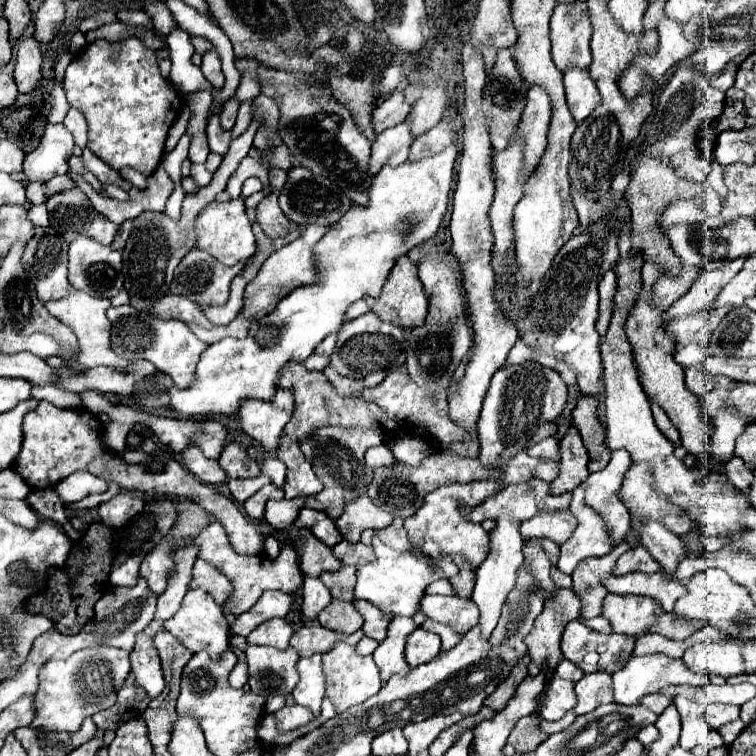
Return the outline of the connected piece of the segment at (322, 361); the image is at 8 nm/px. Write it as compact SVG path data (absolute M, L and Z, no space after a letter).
M322 354L310 356L310 358L304 362L304 366L306 366L308 370L324 370L328 364L330 364L330 356L322 356Z

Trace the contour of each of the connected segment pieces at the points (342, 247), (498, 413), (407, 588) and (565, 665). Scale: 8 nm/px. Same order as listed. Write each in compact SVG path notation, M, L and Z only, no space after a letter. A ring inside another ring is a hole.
M446 146L442 152L436 152L432 156L426 156L418 162L404 162L400 166L384 166L376 178L372 188L368 190L368 206L352 206L344 220L338 220L334 226L330 226L328 234L316 244L316 264L320 264L320 284L314 284L312 288L298 288L296 292L288 294L280 304L270 312L268 316L254 320L250 324L250 334L246 338L224 338L212 346L208 346L202 352L202 358L198 362L194 380L188 388L180 390L176 386L168 388L170 402L166 410L174 412L178 418L196 418L196 416L232 416L240 410L240 402L244 398L258 398L258 400L272 400L278 390L278 378L280 370L286 362L296 360L304 362L316 346L332 332L338 332L344 312L350 304L364 296L380 296L380 290L392 270L392 264L396 262L396 256L406 254L412 246L432 238L442 222L442 216L448 208L450 190L452 190L452 170L458 156L456 146ZM404 216L416 216L416 228L412 228L412 236L404 236L400 232L400 220Z
M530 360L510 368L502 368L492 376L490 388L482 402L482 412L478 418L478 442L482 464L496 468L504 456L524 450L524 444L532 438L540 424L552 422L566 404L566 384L556 370L544 368L538 362Z
M376 536L372 538L374 548L374 560L358 566L356 572L356 588L354 588L354 600L368 600L376 604L380 610L400 616L414 616L414 612L420 608L420 598L424 596L424 590L430 582L440 578L452 578L458 568L452 564L452 560L444 558L440 564L432 562L424 552L410 550L410 552L398 552L394 548L388 548Z
M562 660L562 662L558 664L558 668L556 668L556 676L566 678L566 680L572 680L572 682L578 682L578 680L584 676L584 672L582 672L578 666L574 666L572 662Z

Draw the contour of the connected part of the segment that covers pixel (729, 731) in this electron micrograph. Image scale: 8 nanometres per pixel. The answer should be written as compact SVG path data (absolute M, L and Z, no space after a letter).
M736 720L736 722L730 722L730 724L726 724L726 726L720 726L720 728L718 728L718 734L722 736L724 746L730 746L732 740L740 734L742 728L744 728L744 722L742 722L742 720Z

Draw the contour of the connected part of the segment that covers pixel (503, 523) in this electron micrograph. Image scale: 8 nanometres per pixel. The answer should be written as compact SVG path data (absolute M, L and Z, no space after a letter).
M508 516L498 518L496 528L490 532L490 554L484 560L484 564L480 566L480 570L476 570L476 586L472 592L472 602L480 608L478 624L480 624L484 636L490 636L492 630L496 628L502 606L506 602L506 596L516 586L516 574L520 570L520 564L524 562L522 546L524 546L524 540L520 536L520 524Z

